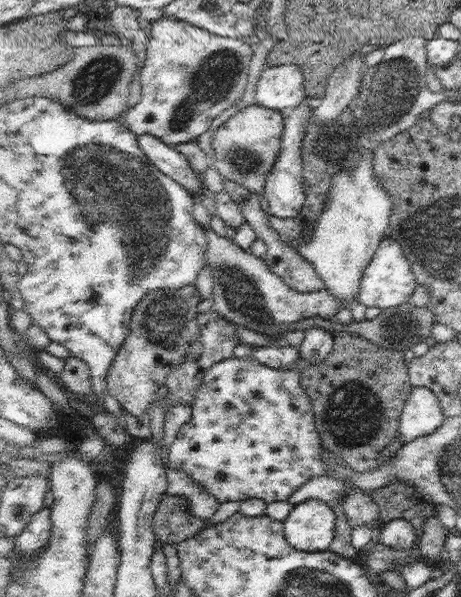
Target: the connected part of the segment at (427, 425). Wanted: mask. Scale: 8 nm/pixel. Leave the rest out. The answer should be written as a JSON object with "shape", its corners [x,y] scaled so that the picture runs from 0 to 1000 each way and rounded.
{"shape":[[[896,647],[870,710],[870,734],[879,744],[933,729],[961,712],[965,702],[950,665],[931,648]]]}

